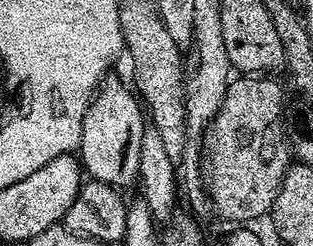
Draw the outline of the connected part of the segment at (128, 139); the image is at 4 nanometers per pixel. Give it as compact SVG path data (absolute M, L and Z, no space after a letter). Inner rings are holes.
M108 74L99 84L98 92L85 113L81 141L77 148L81 166L96 183L116 189L135 187L141 165L141 137L145 126L145 111L136 92L115 76ZM128 87L128 88L127 88Z

